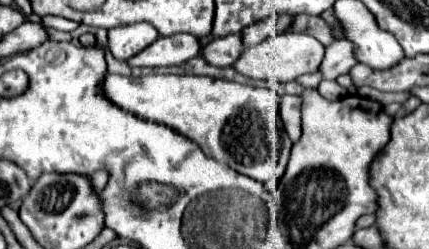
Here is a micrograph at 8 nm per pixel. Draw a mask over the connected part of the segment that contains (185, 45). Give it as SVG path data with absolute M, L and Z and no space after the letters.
M177 33L171 37L159 37L155 43L151 43L147 49L143 49L139 55L131 57L131 67L169 67L169 65L181 65L193 57L197 57L201 51L201 45L195 35L189 33Z

